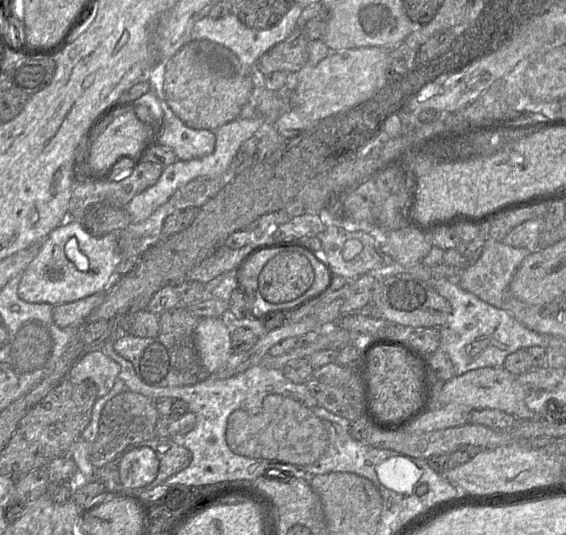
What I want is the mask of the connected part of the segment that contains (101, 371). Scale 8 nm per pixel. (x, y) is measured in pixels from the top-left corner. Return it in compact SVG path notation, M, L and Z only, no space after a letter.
M102 350L84 355L70 369L67 380L72 382L92 381L98 389L98 398L107 395L119 378L120 365Z

